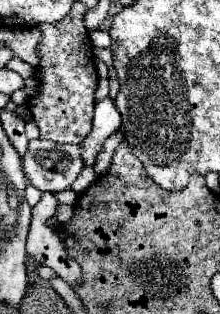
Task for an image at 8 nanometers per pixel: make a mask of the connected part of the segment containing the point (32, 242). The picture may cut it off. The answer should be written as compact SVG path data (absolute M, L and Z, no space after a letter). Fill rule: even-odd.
M44 192L42 200L32 208L32 224L28 232L26 252L44 266L50 266L70 286L78 286L82 284L78 262L66 256L66 248L60 236L54 228L48 226L48 220L56 216L56 208L58 200L50 192Z

